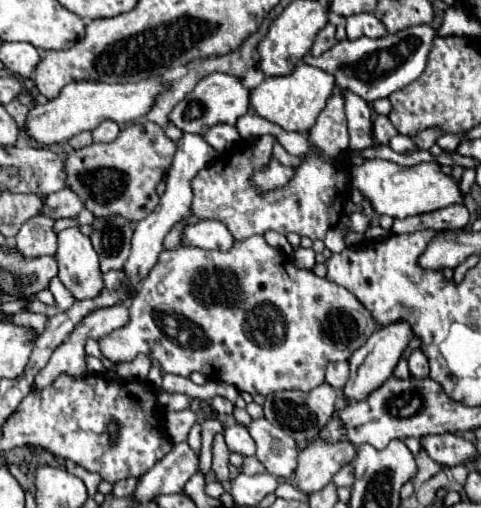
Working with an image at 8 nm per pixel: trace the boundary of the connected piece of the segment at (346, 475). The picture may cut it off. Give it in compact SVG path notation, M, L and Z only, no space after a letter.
M345 465L345 467L341 467L341 469L335 473L333 483L335 483L337 487L351 487L351 483L353 483L353 475L351 475L351 471L353 471L353 465Z

